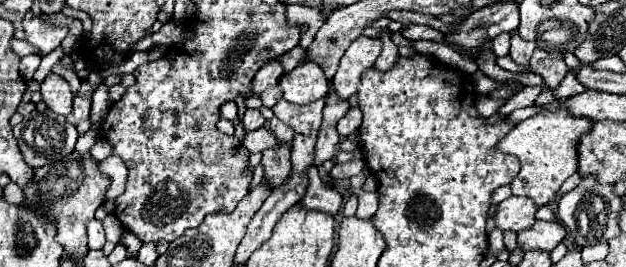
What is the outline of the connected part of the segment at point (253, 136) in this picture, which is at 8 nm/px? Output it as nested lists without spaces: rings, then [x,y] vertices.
[[[258,128],[258,130],[250,130],[244,134],[244,148],[248,148],[250,152],[262,152],[268,146],[278,146],[278,140],[274,138],[274,134],[266,128]]]

